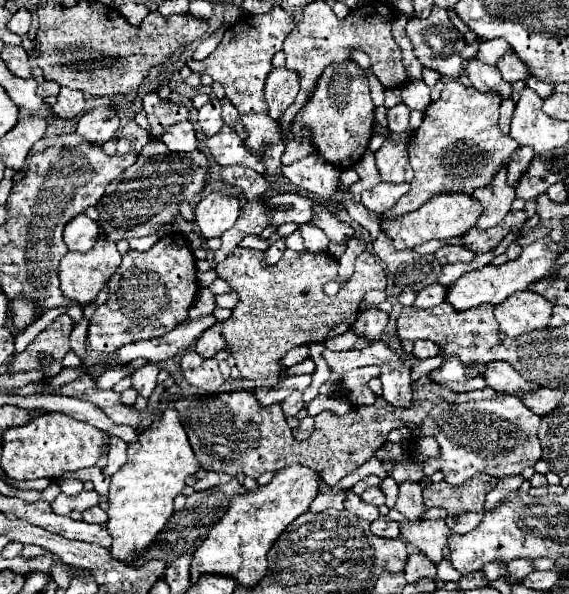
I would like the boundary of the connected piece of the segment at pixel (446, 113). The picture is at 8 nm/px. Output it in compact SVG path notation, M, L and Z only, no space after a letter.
M457 81L445 83L445 89L443 89L439 101L429 103L429 107L425 109L421 127L411 135L411 141L409 141L409 153L413 153L411 165L415 171L415 177L411 181L411 191L407 195L403 195L399 199L399 203L395 203L395 209L387 211L387 215L385 215L387 219L415 211L415 207L421 207L423 203L427 203L429 199L433 199L439 193L473 195L475 189L491 183L491 179L495 177L495 171L499 171L499 167L505 167L511 161L511 157L515 155L515 151L519 149L519 145L509 135L503 135L499 131L497 117L499 117L501 101L503 99L497 95L481 93L475 87L465 87Z

